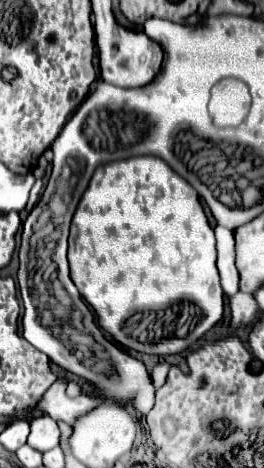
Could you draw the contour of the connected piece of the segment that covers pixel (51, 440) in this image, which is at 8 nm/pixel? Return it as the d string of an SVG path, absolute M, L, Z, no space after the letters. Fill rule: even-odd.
M37 416L31 420L31 434L27 444L39 452L47 452L59 446L59 426L49 416Z

